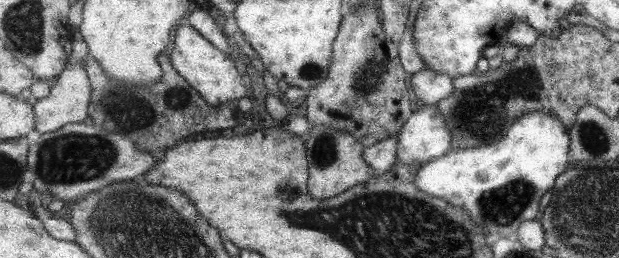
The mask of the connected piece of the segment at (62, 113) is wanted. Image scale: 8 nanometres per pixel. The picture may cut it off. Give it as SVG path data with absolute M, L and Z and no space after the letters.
M78 33L74 35L72 43L68 43L71 50L70 57L64 71L58 74L58 79L50 82L49 94L34 103L34 115L36 116L35 130L38 133L46 133L59 129L68 123L80 123L87 117L90 99L90 84L88 76L81 68L81 59L88 54L87 45Z

